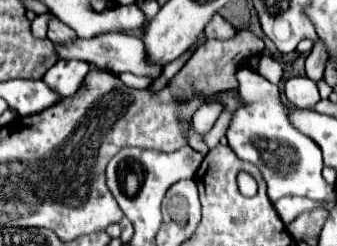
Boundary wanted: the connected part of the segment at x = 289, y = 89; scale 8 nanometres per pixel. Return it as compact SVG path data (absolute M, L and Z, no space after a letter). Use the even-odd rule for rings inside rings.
M305 75L287 79L285 81L285 95L295 107L301 107L301 109L311 109L321 99L315 81L311 81Z

